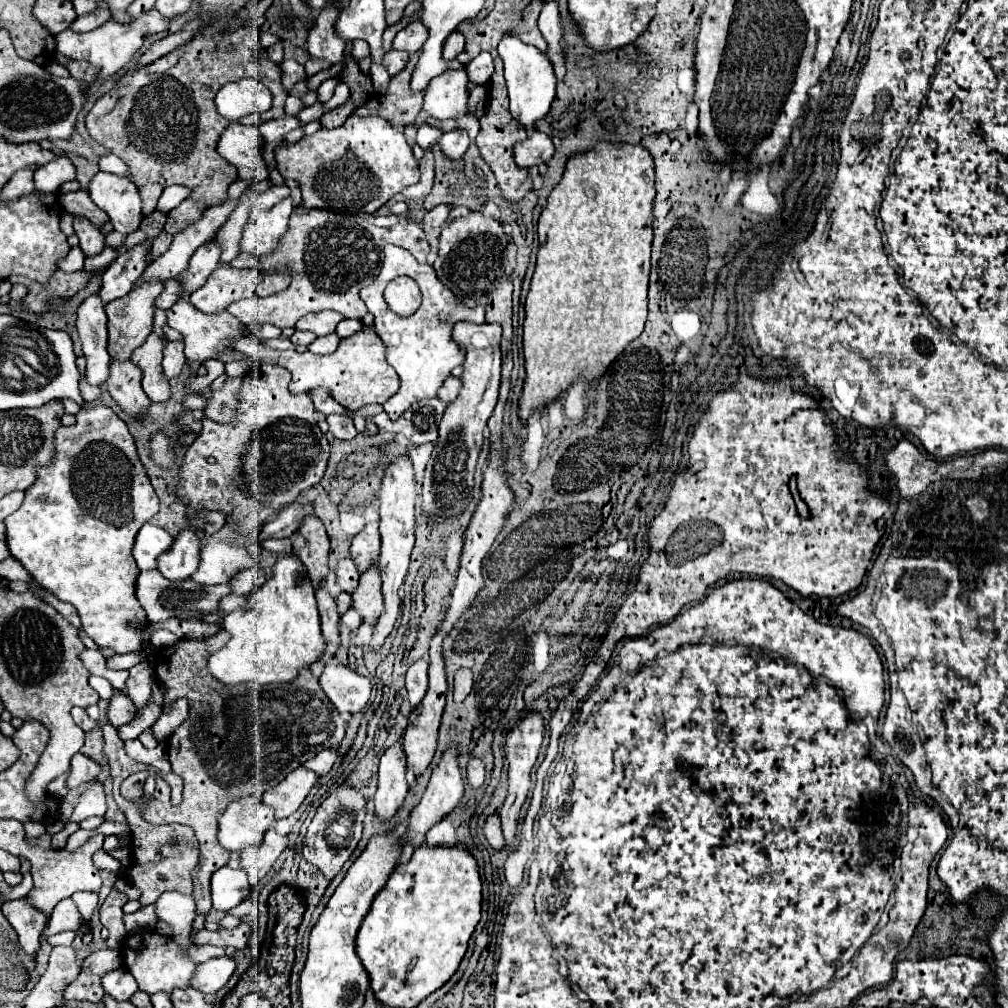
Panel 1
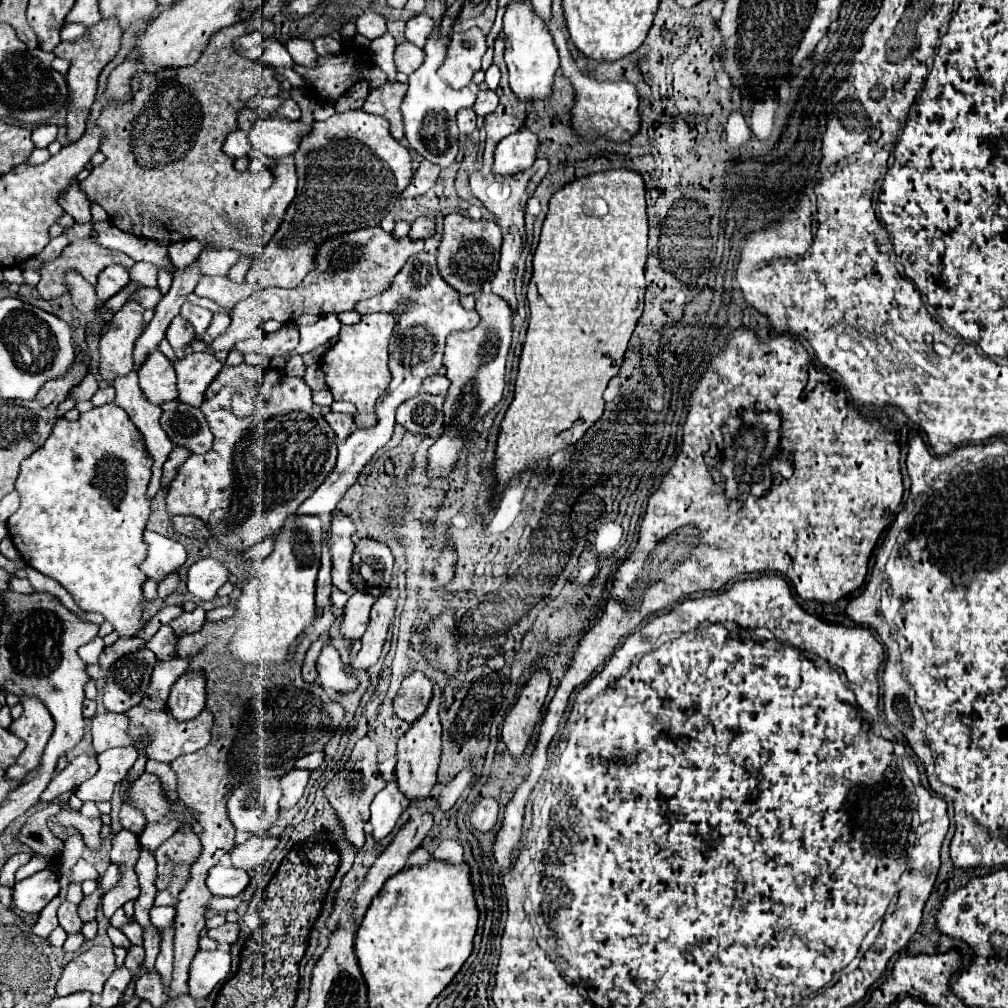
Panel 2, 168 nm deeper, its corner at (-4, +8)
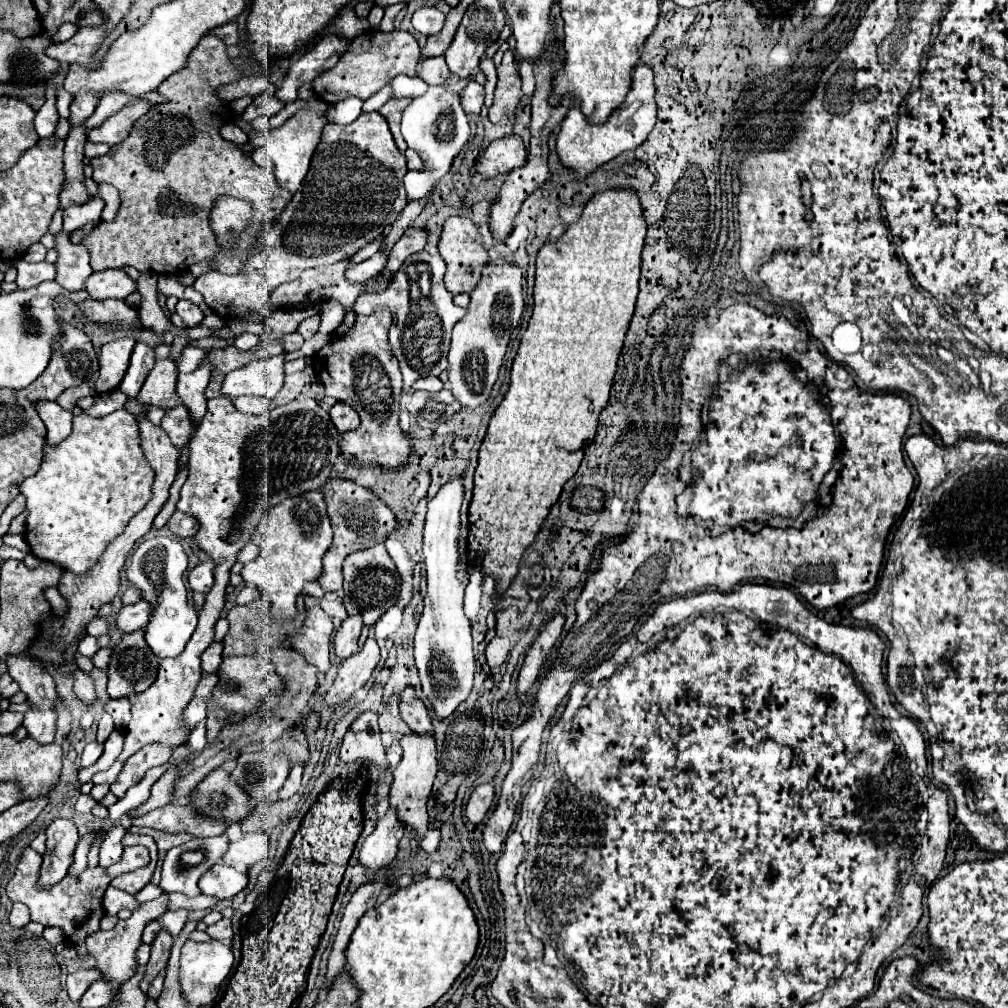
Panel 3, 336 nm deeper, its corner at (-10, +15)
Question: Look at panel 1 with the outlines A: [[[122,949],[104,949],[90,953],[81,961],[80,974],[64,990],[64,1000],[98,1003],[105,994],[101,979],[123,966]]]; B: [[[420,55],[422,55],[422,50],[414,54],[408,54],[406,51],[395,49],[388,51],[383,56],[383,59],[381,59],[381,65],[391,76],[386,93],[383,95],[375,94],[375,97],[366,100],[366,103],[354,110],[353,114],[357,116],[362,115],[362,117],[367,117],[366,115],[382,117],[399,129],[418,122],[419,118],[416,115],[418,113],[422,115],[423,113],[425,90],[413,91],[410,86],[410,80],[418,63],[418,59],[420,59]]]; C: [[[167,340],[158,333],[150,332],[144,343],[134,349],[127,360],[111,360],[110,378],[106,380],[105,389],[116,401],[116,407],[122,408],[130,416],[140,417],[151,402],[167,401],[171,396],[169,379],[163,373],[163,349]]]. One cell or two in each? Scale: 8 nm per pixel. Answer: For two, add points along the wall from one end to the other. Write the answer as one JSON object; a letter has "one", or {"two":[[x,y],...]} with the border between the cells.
{"A":"one","B":{"two":[[410,54],[405,66],[391,77]]},"C":{"two":[[132,357],[142,373],[141,387],[143,392],[151,401]]}}

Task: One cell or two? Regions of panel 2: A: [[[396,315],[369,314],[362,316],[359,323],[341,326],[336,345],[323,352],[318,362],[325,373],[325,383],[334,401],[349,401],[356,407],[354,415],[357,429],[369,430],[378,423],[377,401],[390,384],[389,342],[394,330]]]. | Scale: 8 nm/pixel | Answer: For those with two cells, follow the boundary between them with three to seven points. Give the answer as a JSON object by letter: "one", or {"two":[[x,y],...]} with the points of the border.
{"A":"one"}

